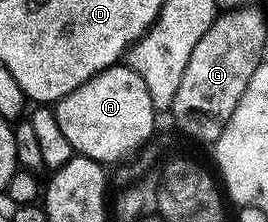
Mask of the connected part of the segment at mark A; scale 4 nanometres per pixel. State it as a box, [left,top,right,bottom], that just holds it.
[55,64,159,168]

